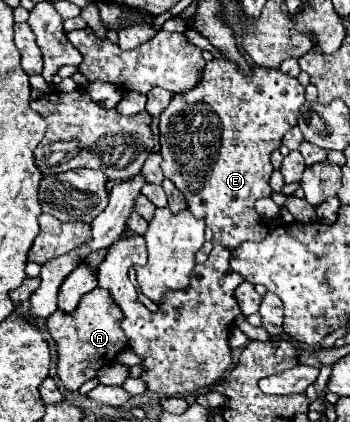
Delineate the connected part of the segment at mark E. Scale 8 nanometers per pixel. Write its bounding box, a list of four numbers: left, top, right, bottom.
[97,58,305,396]

